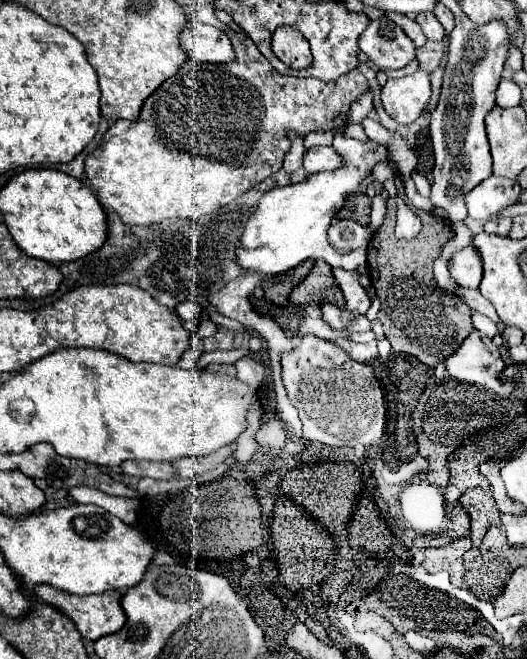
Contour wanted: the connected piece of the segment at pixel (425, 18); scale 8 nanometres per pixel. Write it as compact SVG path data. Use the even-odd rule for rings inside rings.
M419 13L415 17L415 21L421 25L427 39L441 41L445 37L445 29L443 29L443 25L437 21L437 17L433 13Z

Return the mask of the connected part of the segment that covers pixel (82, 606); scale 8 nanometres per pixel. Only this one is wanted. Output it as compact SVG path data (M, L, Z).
M35 585L33 593L37 599L45 601L47 605L53 605L63 615L67 615L75 623L75 627L83 635L83 639L95 641L109 633L117 633L123 627L123 623L127 621L127 617L123 615L123 607L121 607L121 591L105 591L105 593L95 593L95 595L71 595L67 591L55 589L51 585Z

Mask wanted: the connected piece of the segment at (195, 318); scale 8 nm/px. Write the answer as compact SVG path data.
M183 301L179 303L179 307L175 307L175 311L183 317L183 321L191 321L195 325L199 325L201 315L203 315L203 307L195 301Z

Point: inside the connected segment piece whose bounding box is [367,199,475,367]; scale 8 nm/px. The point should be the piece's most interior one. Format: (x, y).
(420, 319)

